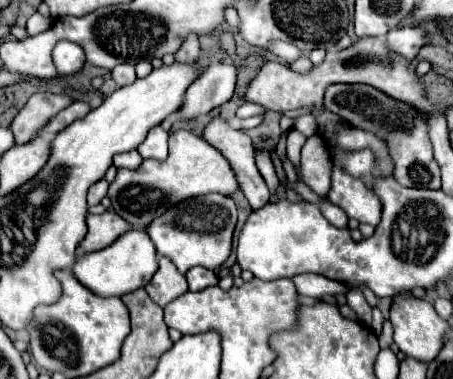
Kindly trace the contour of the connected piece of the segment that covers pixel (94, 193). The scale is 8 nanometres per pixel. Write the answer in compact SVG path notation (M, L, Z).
M104 178L94 182L88 190L88 206L96 206L106 196L106 190L108 190L108 182Z

